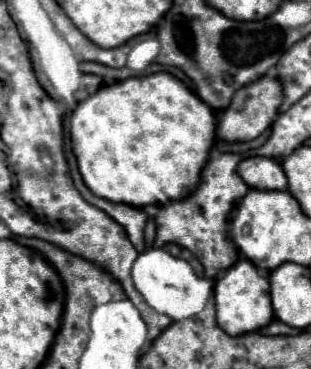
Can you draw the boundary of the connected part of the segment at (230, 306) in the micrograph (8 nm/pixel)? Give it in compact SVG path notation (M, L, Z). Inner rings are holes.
M246 258L238 260L232 268L228 268L216 280L214 300L216 300L218 326L230 336L238 336L238 334L260 330L260 328L268 326L272 322L272 318L274 318L274 312L270 308L270 282Z

